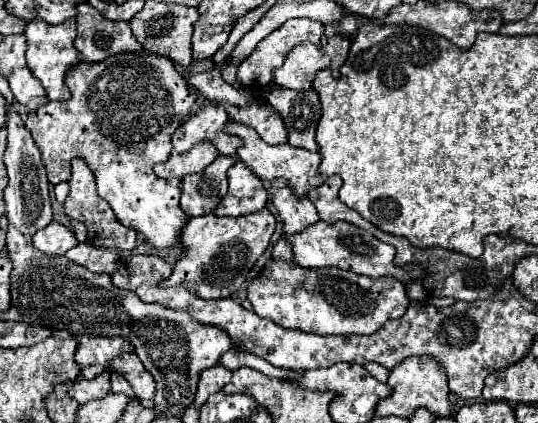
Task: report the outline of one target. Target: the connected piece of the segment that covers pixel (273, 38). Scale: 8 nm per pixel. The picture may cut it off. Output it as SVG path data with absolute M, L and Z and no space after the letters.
M295 18L295 20L287 20L281 28L277 28L275 32L271 32L265 40L261 40L255 48L255 52L239 66L237 78L245 88L265 88L265 84L271 82L273 78L273 70L279 68L287 56L287 52L291 52L297 44L303 42L313 42L317 46L325 46L327 44L327 36L325 36L325 24L311 20L311 18Z

